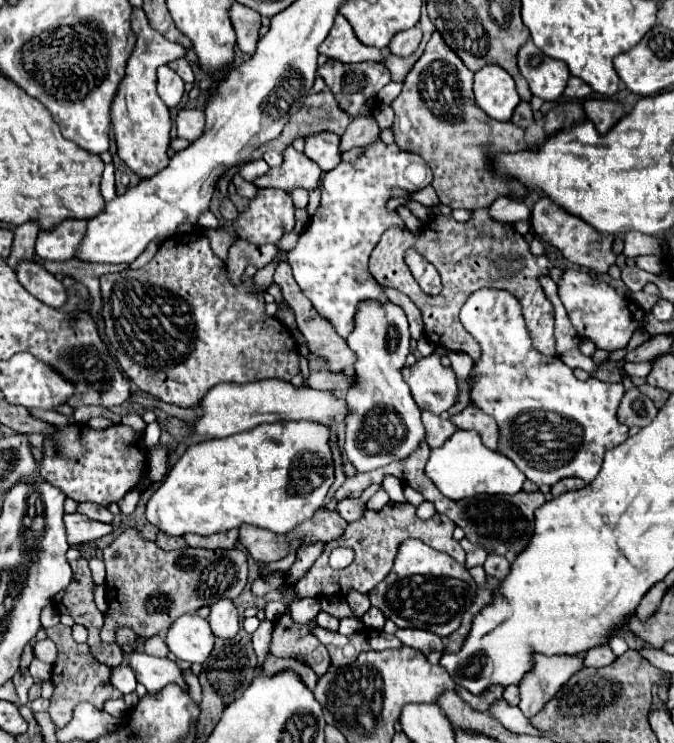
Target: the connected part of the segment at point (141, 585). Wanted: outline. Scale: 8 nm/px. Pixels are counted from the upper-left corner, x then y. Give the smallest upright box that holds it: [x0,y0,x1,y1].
[101,529,247,643]

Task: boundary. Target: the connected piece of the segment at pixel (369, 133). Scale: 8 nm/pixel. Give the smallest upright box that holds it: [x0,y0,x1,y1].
[341,113,381,151]

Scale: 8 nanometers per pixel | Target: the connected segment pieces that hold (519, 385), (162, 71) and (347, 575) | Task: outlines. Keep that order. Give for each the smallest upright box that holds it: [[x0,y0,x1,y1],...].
[[459,291,629,485],[157,65,183,107],[295,501,465,599]]

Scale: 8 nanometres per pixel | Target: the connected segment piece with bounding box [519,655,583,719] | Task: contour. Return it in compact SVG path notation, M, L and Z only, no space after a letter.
M535 655L535 665L519 685L521 701L519 709L527 719L535 717L543 705L569 681L573 673L583 665L583 655Z

